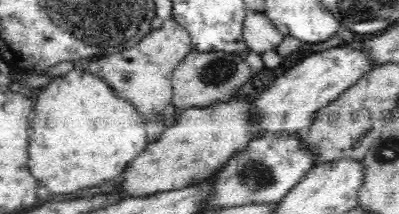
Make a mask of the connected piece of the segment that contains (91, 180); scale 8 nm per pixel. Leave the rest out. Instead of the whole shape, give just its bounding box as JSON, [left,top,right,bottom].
[30,69,147,193]

